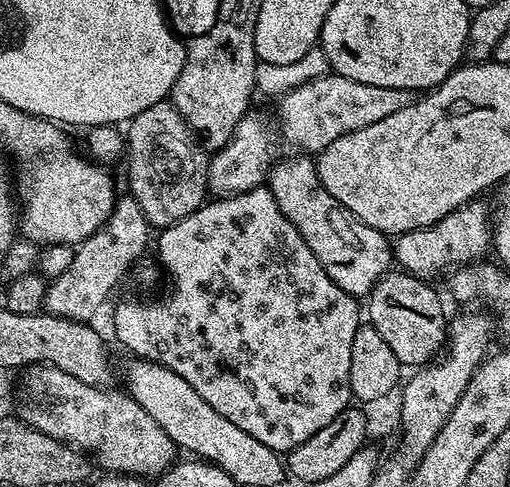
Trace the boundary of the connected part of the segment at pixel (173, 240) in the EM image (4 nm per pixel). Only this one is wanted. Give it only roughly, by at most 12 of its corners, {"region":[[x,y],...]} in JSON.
{"region":[[270,188],[159,237],[111,321],[286,455],[352,404],[360,302]]}

